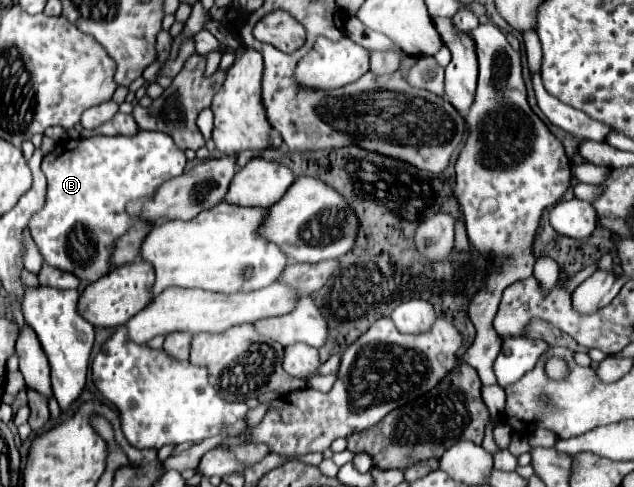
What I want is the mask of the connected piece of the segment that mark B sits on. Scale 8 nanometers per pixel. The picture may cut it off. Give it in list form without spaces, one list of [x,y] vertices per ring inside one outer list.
[[[138,131],[132,137],[126,135],[92,135],[80,139],[68,139],[58,143],[58,149],[44,157],[42,171],[48,179],[48,193],[42,211],[30,219],[30,233],[48,265],[74,273],[80,281],[94,281],[108,273],[112,243],[116,237],[130,229],[130,217],[126,215],[126,203],[138,197],[152,195],[164,181],[182,175],[186,167],[184,151],[174,145],[170,135],[160,131]]]

